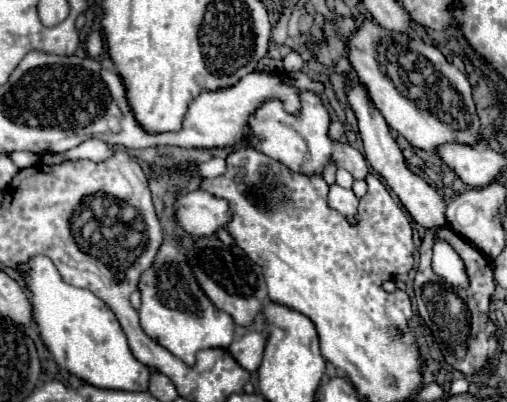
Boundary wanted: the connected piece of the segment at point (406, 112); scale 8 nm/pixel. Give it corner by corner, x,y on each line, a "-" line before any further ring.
364,18
362,24
352,32
346,42
346,52
352,70
356,72
358,82
366,88
370,102
380,110
384,120
392,130
404,136
414,148
434,152
436,146
446,142
472,144
478,138
480,120
476,116
476,106
472,100
470,84
466,76
450,62
446,62
444,54
430,44
424,44
420,38
412,38
402,32
388,30
374,22
372,18

